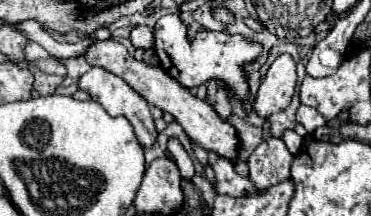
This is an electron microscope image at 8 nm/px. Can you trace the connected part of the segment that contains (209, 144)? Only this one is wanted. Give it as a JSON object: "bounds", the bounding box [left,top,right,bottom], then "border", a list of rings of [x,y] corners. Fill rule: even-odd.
{"bounds":[84,40,238,158],"border":[[[96,40],[94,44],[88,46],[88,50],[84,52],[84,58],[90,66],[100,66],[120,78],[124,78],[142,98],[146,98],[148,104],[158,106],[164,112],[170,112],[176,122],[184,128],[184,132],[202,148],[206,150],[214,150],[218,156],[222,158],[234,158],[238,152],[238,138],[236,138],[236,130],[218,118],[218,114],[214,112],[214,108],[208,102],[198,100],[196,96],[192,96],[184,86],[180,86],[178,80],[174,80],[162,66],[150,66],[146,62],[138,62],[136,58],[132,58],[126,50],[126,46],[122,46],[116,40]]]}

